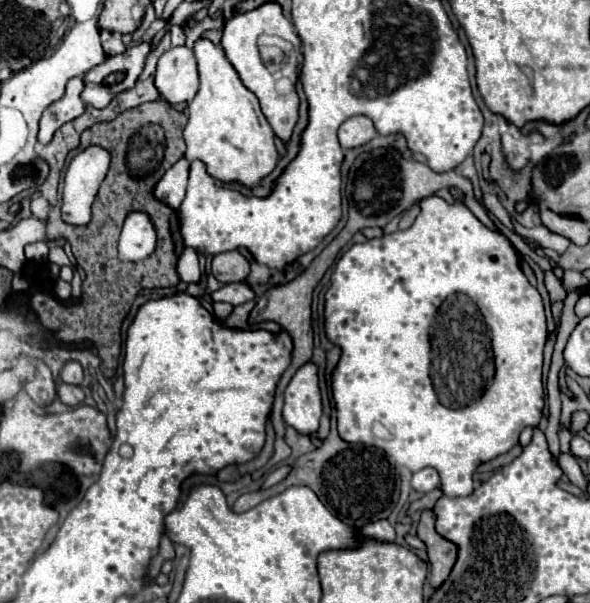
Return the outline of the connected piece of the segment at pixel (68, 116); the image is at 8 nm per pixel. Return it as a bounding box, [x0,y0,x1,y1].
[37,77,85,145]

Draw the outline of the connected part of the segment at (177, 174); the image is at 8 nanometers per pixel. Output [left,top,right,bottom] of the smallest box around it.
[155,157,189,209]

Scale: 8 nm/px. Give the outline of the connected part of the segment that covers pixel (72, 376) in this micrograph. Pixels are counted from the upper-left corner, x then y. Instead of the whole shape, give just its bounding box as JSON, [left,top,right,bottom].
[61,361,83,385]

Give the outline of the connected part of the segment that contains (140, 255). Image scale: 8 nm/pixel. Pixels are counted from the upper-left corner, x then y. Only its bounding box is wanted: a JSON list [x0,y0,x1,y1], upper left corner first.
[119,211,155,261]

